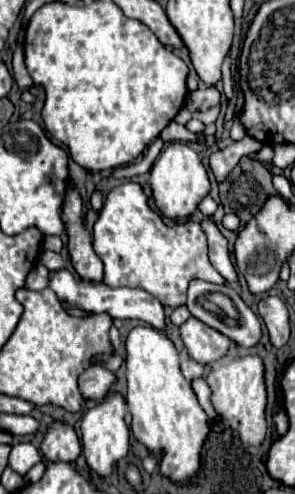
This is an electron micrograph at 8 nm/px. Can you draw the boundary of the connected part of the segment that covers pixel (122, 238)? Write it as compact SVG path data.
M124 183L106 195L98 221L94 223L92 243L104 263L104 283L108 287L140 287L156 297L164 307L186 303L190 279L226 283L210 265L206 233L200 223L164 223L164 217L148 207L148 199L138 183Z

